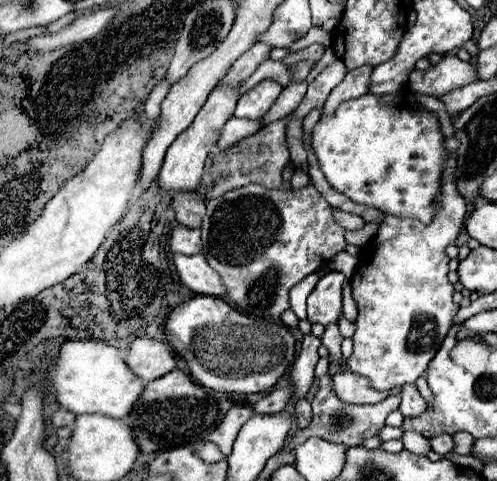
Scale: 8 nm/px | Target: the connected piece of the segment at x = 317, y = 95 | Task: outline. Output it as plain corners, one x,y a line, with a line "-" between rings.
338,59
334,63
330,63
310,85
308,85
308,93
304,95
302,103
298,105
298,109
292,113
292,117
300,117
304,119
304,115
314,109
314,107
322,107
324,101
328,99
328,93
344,79
346,75
346,65

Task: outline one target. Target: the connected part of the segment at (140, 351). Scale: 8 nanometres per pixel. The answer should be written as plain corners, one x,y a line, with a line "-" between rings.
148,337
134,339
124,361
146,383
166,375
176,367
176,355
172,349
166,343

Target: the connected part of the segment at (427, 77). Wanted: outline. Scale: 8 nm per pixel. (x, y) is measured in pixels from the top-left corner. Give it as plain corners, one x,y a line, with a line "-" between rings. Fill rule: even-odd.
446,55
440,63
432,65
426,73
412,71
410,73
410,89
424,95
444,95
456,87
462,87
474,81
474,65
468,61
460,61
456,55

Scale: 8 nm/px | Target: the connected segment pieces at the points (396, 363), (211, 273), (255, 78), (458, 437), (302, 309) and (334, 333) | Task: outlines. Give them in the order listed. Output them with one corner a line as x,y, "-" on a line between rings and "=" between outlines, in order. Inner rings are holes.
448,159
444,173
442,173
442,185
440,185
440,201
436,207
436,213
428,225
410,219
410,217
396,217
396,215
386,215
376,237
368,241
362,251
360,251
360,261
356,267
356,273
352,275
352,293
358,305
358,319
356,319
356,333
352,337
354,341
354,351
350,359
346,361
350,371
364,375
370,379
372,387
378,391
388,391
394,387
388,385
406,385
414,383
428,367
432,357
438,353
452,319
458,311
458,307
452,303
452,293
454,287
448,281
448,255
446,247
456,241
462,223
466,219
466,201
460,197
454,185
454,171
456,161
=
174,255
174,265
180,275
180,281
198,295
222,297
224,285
220,283
218,273
208,265
202,255
=
268,59
268,61
264,61
246,81
242,81
242,93
244,91
248,91
248,89
252,89
258,81
262,81
262,79
274,79
276,83
280,83
282,87
286,87
286,85
290,85
292,83
292,69
286,65
286,63
282,63
282,61
272,61
272,59
=
454,433
452,439
454,439
454,443
456,443
456,447
454,447
456,453
460,453
460,455
468,455
468,453
470,453
474,439
472,439
468,433
=
312,273
290,289
290,309
296,313
298,319
306,319
306,297
310,295
310,291
314,289
318,279
320,279
320,275
=
328,325
328,329
324,331
324,337
322,337
322,345
328,349
330,365
342,361
340,343
342,343
342,337
340,337
340,331
338,331
338,325

